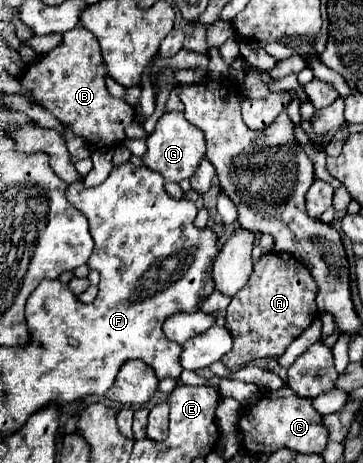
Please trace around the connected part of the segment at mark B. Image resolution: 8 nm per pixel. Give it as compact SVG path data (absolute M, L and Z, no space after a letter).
M74 28L64 32L64 40L54 50L26 66L24 76L20 76L20 84L36 104L56 116L74 132L74 136L84 138L96 150L106 150L116 148L126 140L124 130L132 124L135 109L124 100L110 96L104 86L104 76L106 68L96 38L86 28Z

